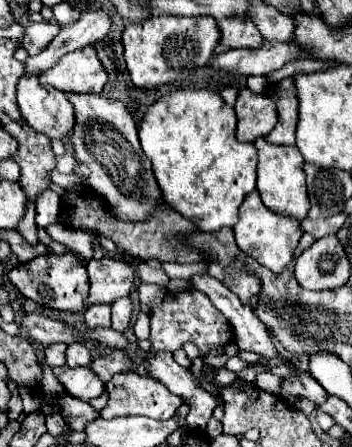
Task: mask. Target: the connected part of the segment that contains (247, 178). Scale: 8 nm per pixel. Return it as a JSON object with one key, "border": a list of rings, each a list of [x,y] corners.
{"border":[[[176,90],[166,94],[146,110],[138,128],[142,150],[152,162],[164,202],[188,218],[200,232],[212,232],[224,226],[232,228],[238,222],[242,200],[256,188],[256,148],[254,144],[240,144],[234,132],[234,108],[230,108],[214,90]]]}

